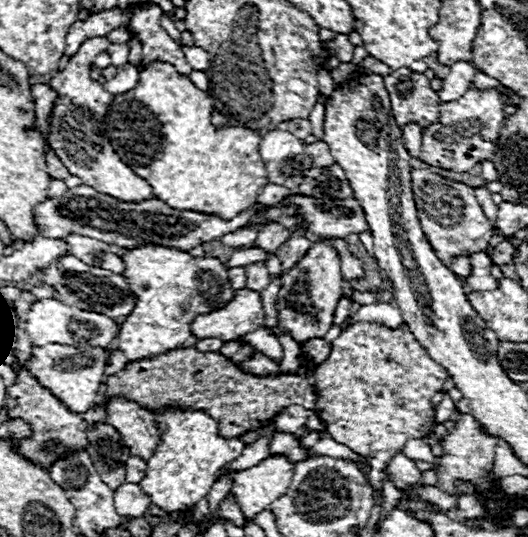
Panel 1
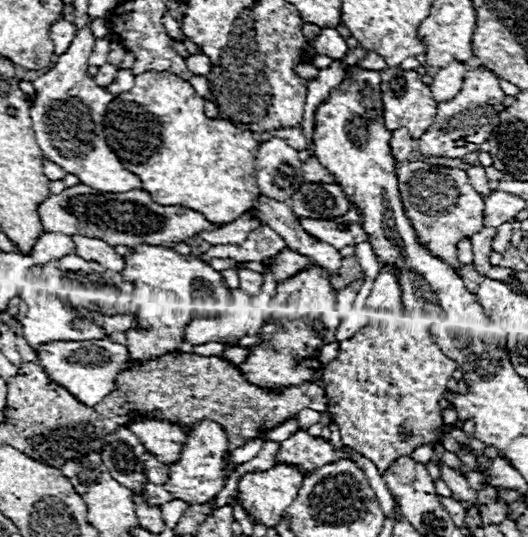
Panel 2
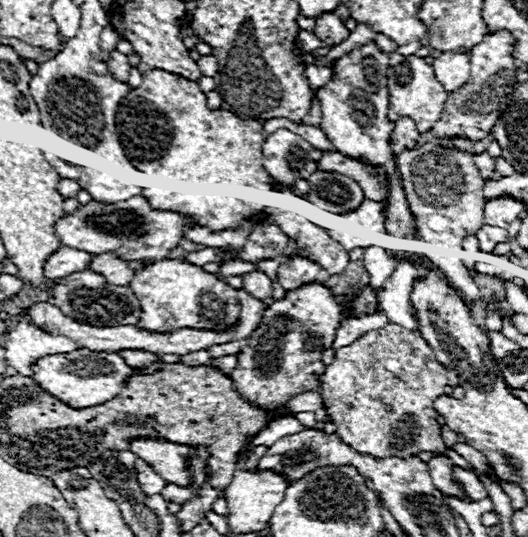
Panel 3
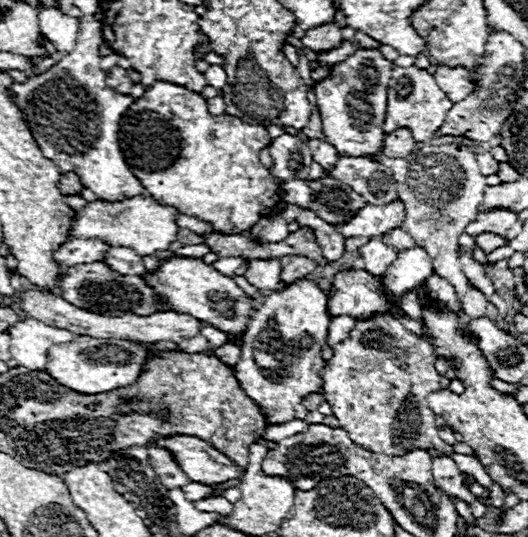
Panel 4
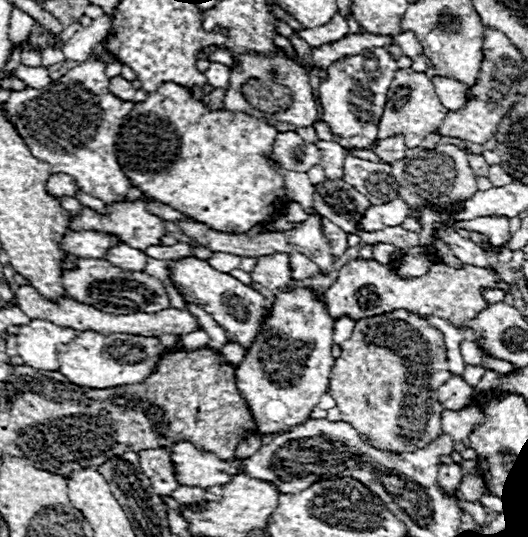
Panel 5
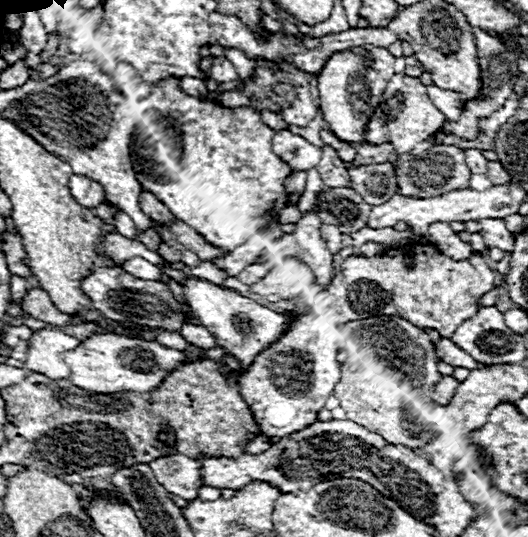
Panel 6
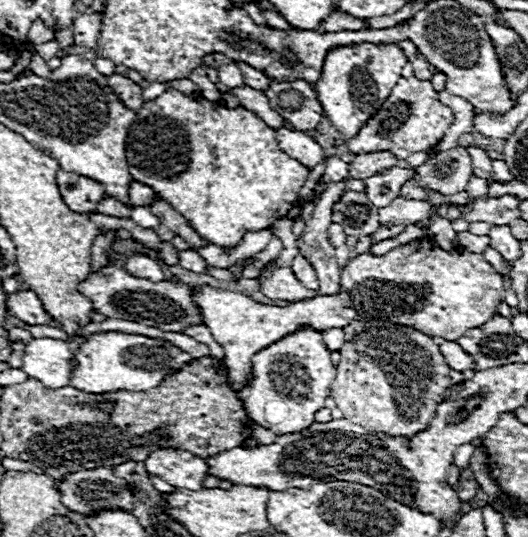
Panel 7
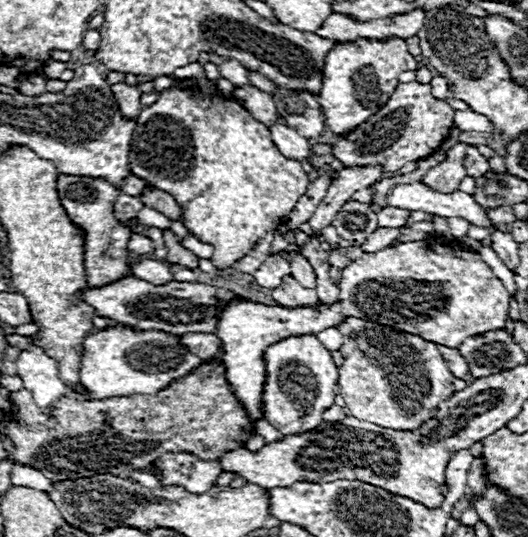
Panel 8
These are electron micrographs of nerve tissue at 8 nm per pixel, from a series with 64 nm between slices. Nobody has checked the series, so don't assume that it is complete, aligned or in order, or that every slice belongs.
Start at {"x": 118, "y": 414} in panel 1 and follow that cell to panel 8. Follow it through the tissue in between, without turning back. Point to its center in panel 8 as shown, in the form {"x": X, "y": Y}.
{"x": 414, "y": 466}

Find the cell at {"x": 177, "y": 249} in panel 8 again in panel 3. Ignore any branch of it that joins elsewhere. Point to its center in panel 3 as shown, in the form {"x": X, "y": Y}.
{"x": 231, "y": 268}

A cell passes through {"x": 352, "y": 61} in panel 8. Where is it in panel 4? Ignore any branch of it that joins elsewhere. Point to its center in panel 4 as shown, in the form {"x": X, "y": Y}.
{"x": 353, "y": 99}

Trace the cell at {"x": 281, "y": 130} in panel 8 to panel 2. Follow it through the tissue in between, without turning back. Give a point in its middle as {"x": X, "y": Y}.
{"x": 279, "y": 172}

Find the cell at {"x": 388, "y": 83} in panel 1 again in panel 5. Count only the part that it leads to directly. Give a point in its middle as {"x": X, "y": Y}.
{"x": 412, "y": 108}

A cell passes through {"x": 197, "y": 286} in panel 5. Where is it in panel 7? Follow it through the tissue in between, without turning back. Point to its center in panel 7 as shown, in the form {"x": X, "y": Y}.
{"x": 417, "y": 284}

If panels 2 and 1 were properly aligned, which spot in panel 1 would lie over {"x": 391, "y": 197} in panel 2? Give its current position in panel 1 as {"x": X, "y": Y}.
{"x": 400, "y": 194}

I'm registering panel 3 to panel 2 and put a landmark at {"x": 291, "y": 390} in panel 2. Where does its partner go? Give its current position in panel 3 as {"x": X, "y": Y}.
{"x": 284, "y": 394}

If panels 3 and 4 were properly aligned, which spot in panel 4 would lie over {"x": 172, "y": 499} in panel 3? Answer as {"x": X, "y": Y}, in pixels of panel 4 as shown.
{"x": 187, "y": 490}

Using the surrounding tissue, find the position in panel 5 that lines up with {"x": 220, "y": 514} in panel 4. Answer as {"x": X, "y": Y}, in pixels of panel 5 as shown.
{"x": 201, "y": 518}

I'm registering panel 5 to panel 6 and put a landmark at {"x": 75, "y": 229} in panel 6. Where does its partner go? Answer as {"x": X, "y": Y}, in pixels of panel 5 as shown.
{"x": 51, "y": 225}

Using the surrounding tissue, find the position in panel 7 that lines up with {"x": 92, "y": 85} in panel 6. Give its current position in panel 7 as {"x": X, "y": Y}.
{"x": 90, "y": 80}

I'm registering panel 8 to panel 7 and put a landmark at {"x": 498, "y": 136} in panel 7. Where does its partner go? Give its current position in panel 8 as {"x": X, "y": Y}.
{"x": 497, "y": 136}

